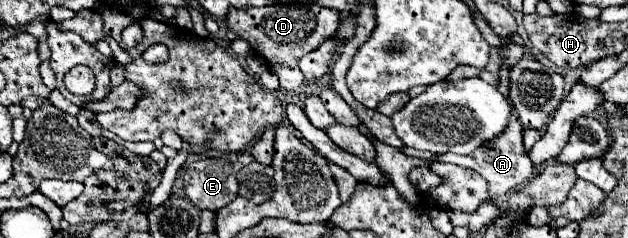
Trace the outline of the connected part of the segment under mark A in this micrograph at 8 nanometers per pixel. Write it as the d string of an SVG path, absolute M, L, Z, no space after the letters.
M512 111L512 121L510 121L508 129L504 131L504 137L496 137L496 141L490 141L488 145L484 145L484 149L476 149L476 153L472 153L472 155L445 153L436 157L436 161L456 163L456 165L470 167L476 173L480 173L488 181L488 193L492 195L492 199L498 199L508 189L512 189L532 177L532 161L522 145L522 125L520 125L520 119L516 117L516 111Z

